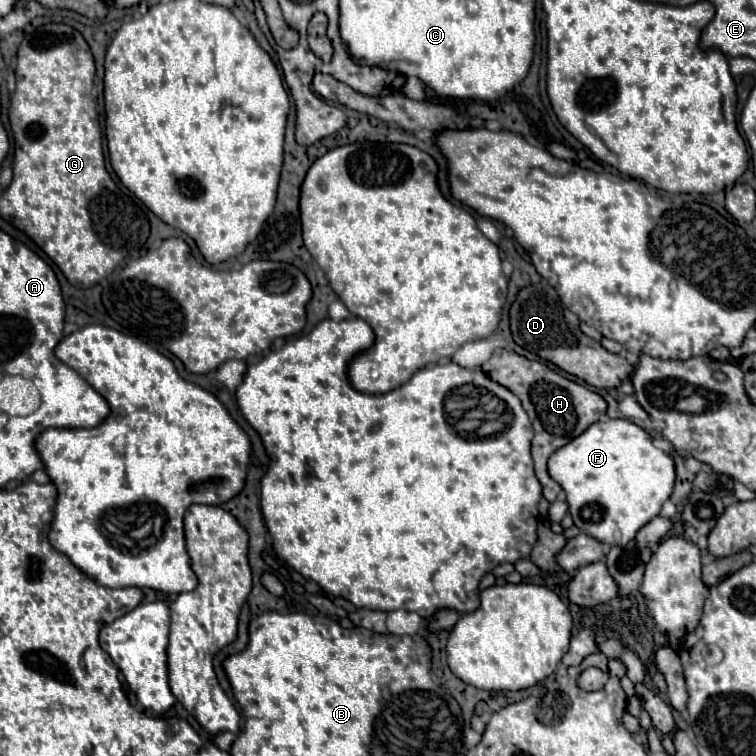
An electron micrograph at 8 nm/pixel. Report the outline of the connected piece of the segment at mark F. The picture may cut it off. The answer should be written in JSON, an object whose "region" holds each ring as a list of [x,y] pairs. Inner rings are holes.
{"region":[[[605,419],[593,423],[589,429],[585,429],[579,437],[569,441],[567,445],[559,447],[551,457],[549,457],[549,475],[563,487],[567,493],[567,505],[569,505],[569,515],[573,517],[573,523],[591,535],[593,539],[607,543],[607,545],[617,545],[625,547],[641,529],[647,525],[653,517],[659,515],[661,505],[669,499],[673,491],[673,481],[675,481],[675,465],[669,455],[665,455],[661,449],[657,449],[651,443],[651,437],[637,427],[635,423],[627,419]],[[587,505],[591,511],[589,519],[581,517],[581,509]]]}

